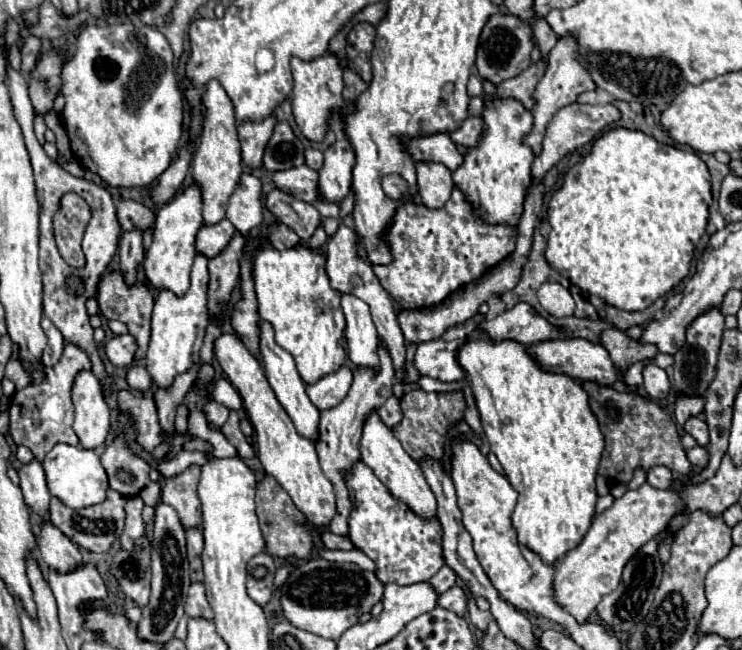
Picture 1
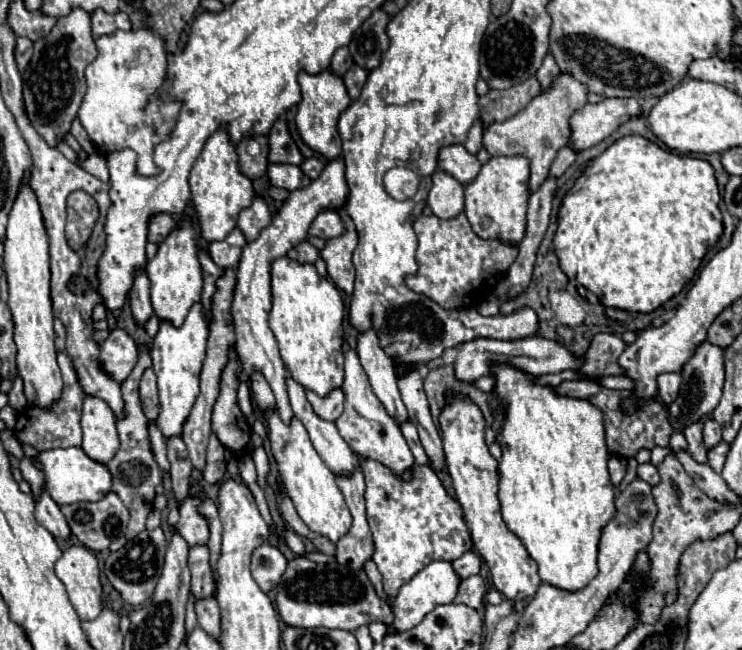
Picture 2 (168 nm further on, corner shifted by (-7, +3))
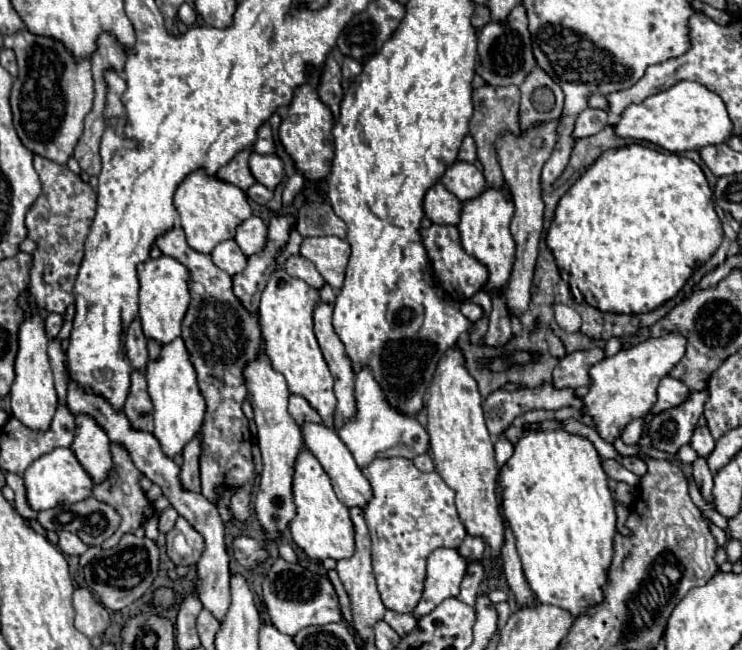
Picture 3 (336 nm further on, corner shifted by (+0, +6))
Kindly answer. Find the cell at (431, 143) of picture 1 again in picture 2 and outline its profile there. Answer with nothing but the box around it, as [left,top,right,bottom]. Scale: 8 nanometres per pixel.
[438,144,482,186]

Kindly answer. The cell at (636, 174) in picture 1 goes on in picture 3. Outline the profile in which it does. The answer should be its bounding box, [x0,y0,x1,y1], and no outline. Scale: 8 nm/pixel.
[547,143,723,313]

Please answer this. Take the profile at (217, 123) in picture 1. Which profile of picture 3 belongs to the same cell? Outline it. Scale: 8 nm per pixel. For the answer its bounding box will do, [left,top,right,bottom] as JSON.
[175,167,251,253]

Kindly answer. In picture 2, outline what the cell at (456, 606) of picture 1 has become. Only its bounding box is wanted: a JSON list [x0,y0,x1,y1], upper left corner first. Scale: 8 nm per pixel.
[454,574,486,610]

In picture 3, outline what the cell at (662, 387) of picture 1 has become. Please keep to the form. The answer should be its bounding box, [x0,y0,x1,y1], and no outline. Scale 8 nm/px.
[651,375,689,413]

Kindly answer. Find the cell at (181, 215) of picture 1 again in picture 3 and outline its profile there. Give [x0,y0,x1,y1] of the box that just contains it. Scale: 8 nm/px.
[139,255,191,345]

